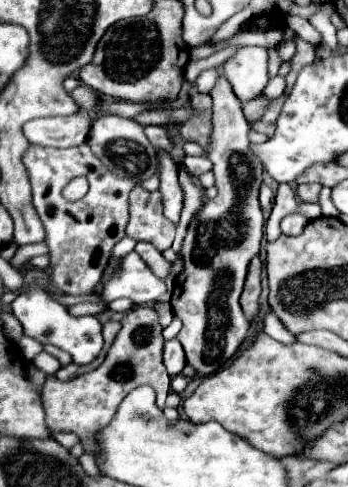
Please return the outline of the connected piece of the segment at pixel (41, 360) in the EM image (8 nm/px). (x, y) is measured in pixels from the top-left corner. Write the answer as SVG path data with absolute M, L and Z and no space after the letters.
M41 351L41 353L33 359L33 365L35 365L37 369L49 373L49 375L55 375L55 371L61 369L61 363L59 363L53 355L49 355L47 351Z

